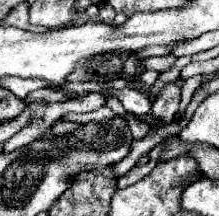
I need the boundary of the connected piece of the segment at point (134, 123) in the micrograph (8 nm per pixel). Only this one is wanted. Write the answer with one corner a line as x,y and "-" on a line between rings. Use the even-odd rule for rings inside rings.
126,114
124,120
126,120
126,124
130,126
134,140
140,140
140,138
144,138
144,136
150,132
150,126
148,126
144,120
140,120
138,116
134,116
134,114

